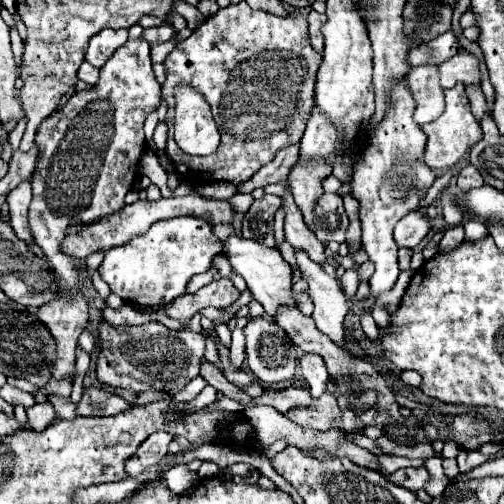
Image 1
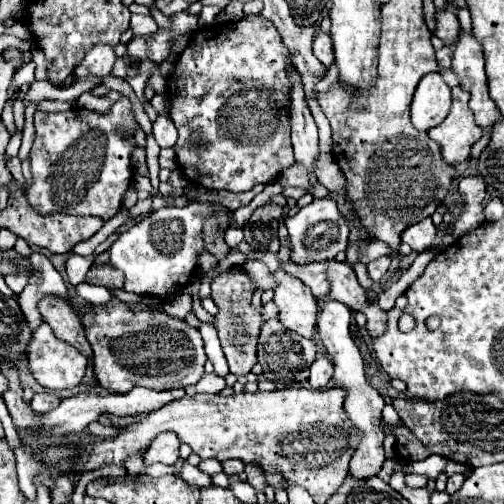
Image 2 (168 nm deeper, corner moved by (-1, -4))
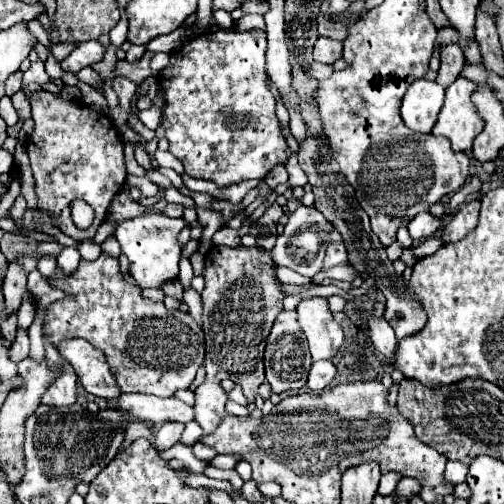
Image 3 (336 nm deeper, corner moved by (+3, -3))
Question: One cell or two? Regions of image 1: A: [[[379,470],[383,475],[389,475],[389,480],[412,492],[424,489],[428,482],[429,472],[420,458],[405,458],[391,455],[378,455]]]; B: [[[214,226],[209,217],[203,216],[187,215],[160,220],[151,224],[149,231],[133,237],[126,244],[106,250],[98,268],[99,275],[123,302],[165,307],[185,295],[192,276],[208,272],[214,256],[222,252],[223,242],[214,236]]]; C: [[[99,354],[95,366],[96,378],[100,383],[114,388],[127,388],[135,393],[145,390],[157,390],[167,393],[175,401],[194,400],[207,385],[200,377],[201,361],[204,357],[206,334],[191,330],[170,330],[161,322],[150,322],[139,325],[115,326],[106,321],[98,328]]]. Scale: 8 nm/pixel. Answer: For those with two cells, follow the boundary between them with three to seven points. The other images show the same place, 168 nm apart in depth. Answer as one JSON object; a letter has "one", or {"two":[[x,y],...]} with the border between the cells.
{"A":{"two":[[423,465],[401,467],[394,470],[390,475]]},"B":"one","C":{"two":[[199,375],[194,377],[183,388],[166,392]]}}

